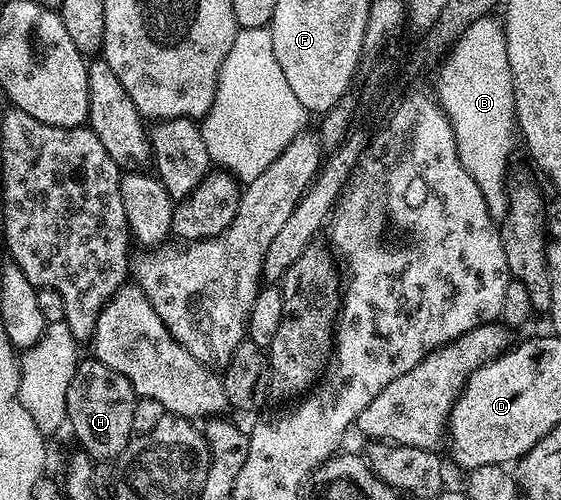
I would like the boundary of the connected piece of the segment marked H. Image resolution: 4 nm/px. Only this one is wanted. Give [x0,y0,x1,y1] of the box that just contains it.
[66,356,136,463]

